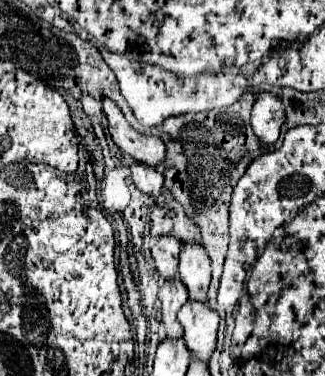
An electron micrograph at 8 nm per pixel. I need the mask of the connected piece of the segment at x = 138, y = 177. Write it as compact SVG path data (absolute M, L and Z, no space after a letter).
M136 161L136 163L130 165L130 171L132 171L132 181L134 181L134 185L136 185L142 193L146 193L146 195L150 195L150 197L158 197L158 195L160 195L164 177L162 177L154 167Z

